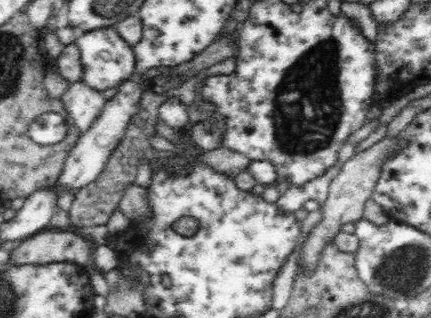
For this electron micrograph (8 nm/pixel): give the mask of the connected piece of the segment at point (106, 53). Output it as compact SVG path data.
M114 26L85 33L83 37L77 38L75 45L79 49L81 67L83 67L82 83L101 93L111 87L123 85L132 77L132 73L136 69L132 47L119 36L119 32Z

